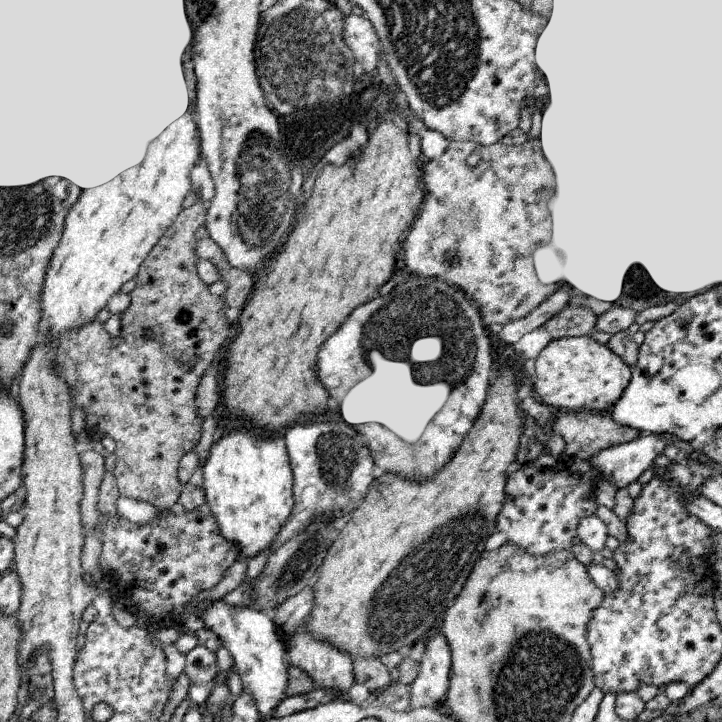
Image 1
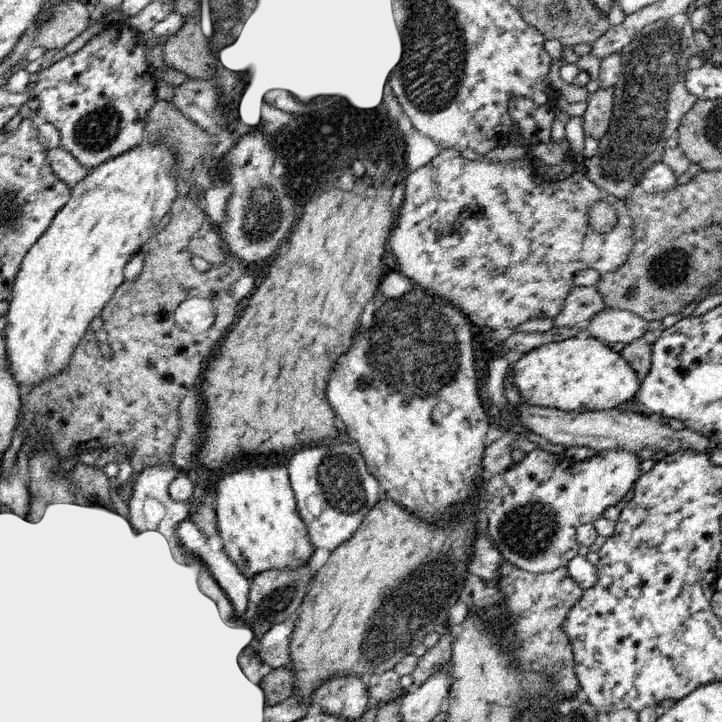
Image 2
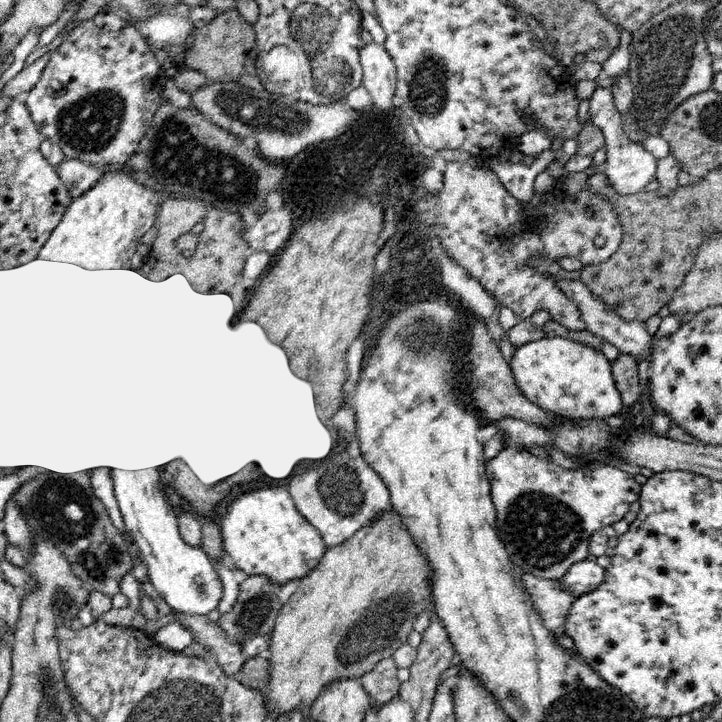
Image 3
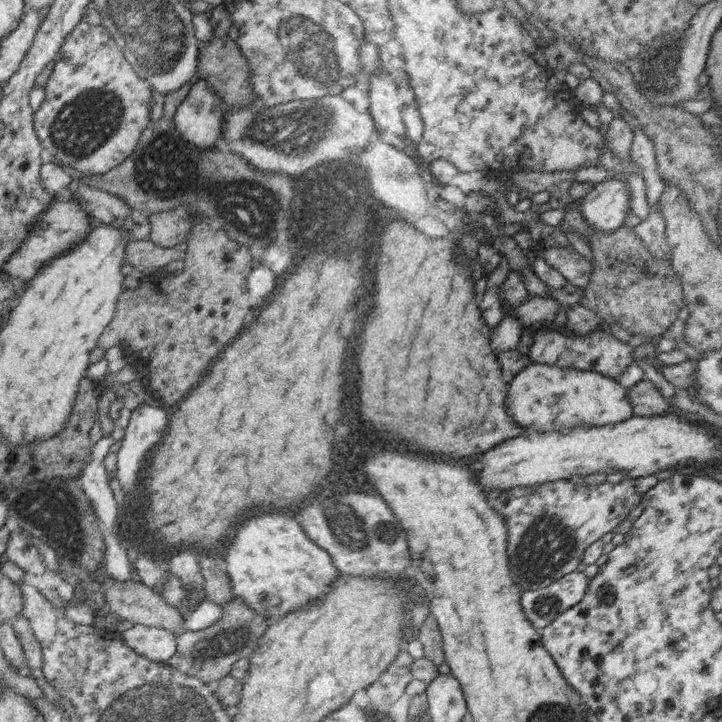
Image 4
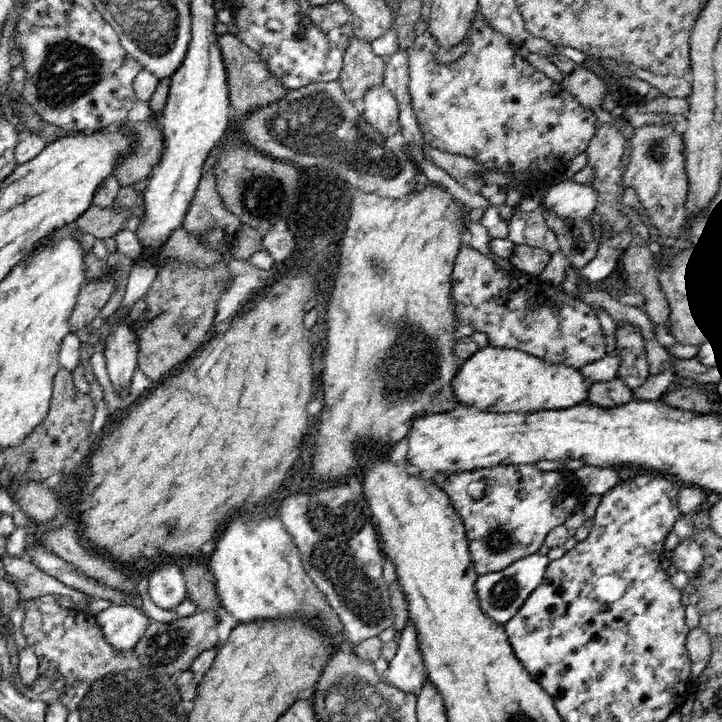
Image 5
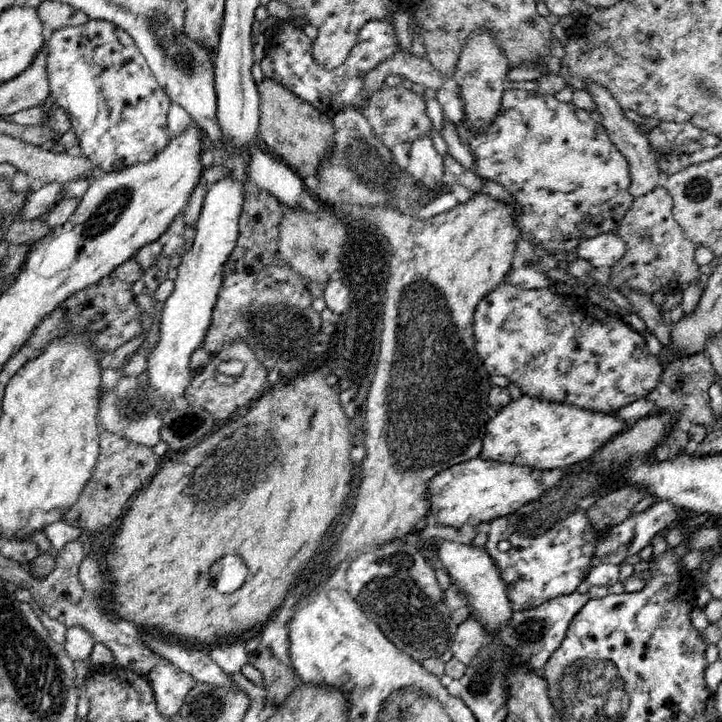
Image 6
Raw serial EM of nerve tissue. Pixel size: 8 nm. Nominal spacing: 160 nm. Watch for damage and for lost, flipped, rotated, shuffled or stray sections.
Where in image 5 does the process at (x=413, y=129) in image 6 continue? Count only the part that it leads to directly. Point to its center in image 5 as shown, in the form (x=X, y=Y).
(x=363, y=70)

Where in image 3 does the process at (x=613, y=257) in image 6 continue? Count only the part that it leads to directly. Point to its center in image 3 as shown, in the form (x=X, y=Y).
(x=629, y=168)

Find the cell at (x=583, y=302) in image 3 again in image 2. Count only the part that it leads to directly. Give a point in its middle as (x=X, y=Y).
(x=620, y=327)

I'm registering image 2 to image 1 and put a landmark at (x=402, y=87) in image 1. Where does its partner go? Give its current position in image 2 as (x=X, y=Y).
(x=400, y=85)

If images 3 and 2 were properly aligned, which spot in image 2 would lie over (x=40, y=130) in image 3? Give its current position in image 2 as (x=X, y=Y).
(x=42, y=131)

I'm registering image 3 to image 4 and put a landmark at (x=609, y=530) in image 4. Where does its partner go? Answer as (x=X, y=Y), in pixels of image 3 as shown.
(x=608, y=523)

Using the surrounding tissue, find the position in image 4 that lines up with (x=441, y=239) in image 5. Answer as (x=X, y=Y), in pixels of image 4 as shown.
(x=462, y=247)

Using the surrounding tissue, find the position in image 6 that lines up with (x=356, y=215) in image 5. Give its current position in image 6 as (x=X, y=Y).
(x=397, y=250)

